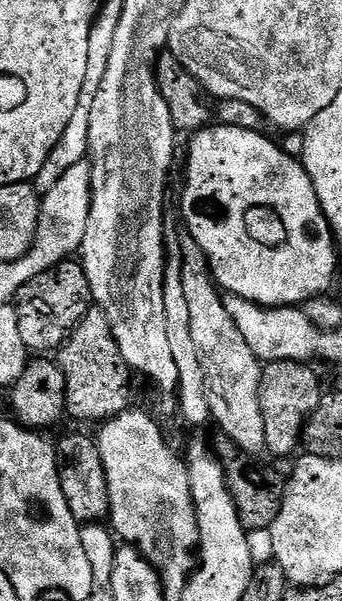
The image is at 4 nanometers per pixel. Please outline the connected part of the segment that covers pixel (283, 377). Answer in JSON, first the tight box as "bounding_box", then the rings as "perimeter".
{"bounding_box":[260,361,323,457],"perimeter":[[[268,361],[262,366],[262,378],[260,379],[260,411],[264,415],[264,439],[266,449],[274,452],[278,457],[286,457],[294,448],[299,448],[302,439],[302,427],[306,422],[310,412],[318,406],[322,394],[323,386],[318,386],[318,377],[310,370],[309,364],[301,361]]]}

